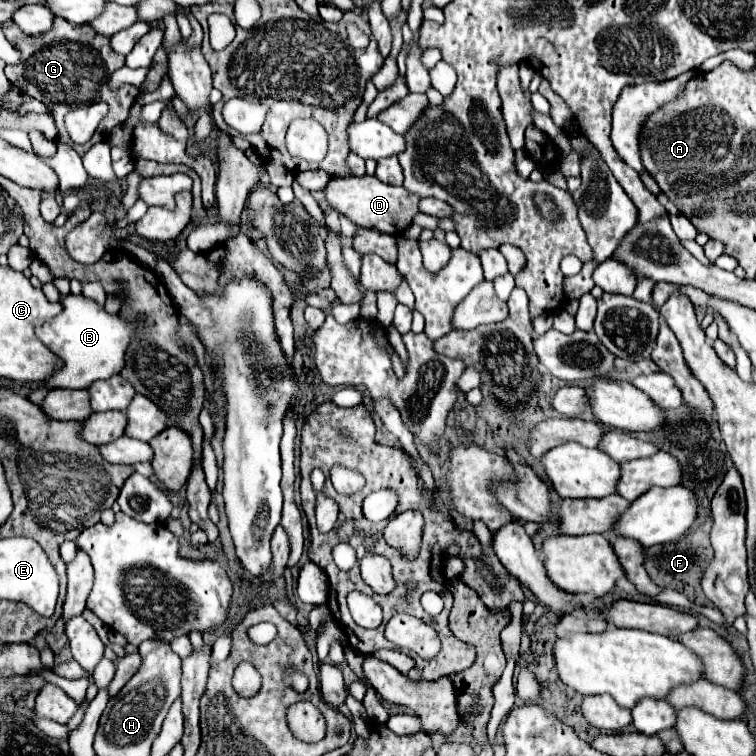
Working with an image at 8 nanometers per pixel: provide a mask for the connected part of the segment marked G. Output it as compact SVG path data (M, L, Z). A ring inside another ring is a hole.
M8 20L4 24L4 32L6 32L6 38L14 46L18 46L18 50L22 52L22 62L18 66L6 66L6 76L20 90L24 90L32 98L44 102L52 110L52 116L54 116L56 126L60 130L58 142L70 144L80 156L84 156L90 146L94 146L98 140L102 142L102 140L108 138L110 128L126 122L128 110L134 104L138 90L134 86L124 86L122 96L118 96L116 90L108 88L108 72L112 74L116 68L124 66L124 56L120 56L112 50L108 36L98 34L90 24L78 26L78 24L72 24L72 22L66 22L66 20L60 20L60 42L50 40L48 34L28 36L12 20ZM48 40L50 40L50 44L48 44ZM92 100L94 102L106 102L110 106L110 114L100 122L96 136L92 136L90 142L78 146L70 140L70 136L66 132L64 114L68 114L70 110L74 110L82 104L90 104Z

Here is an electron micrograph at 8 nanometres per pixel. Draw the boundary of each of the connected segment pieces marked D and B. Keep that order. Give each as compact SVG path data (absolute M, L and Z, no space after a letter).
M376 176L332 178L324 192L332 208L348 216L354 224L362 228L374 228L386 234L394 234L394 236L404 234L404 230L412 224L412 218L418 214L418 202L420 202L418 194L408 192L404 186L384 184Z
M82 294L64 296L62 306L64 310L58 316L38 328L38 338L64 360L64 368L50 376L50 388L88 388L96 380L120 374L136 326L120 314L108 314L104 306Z

